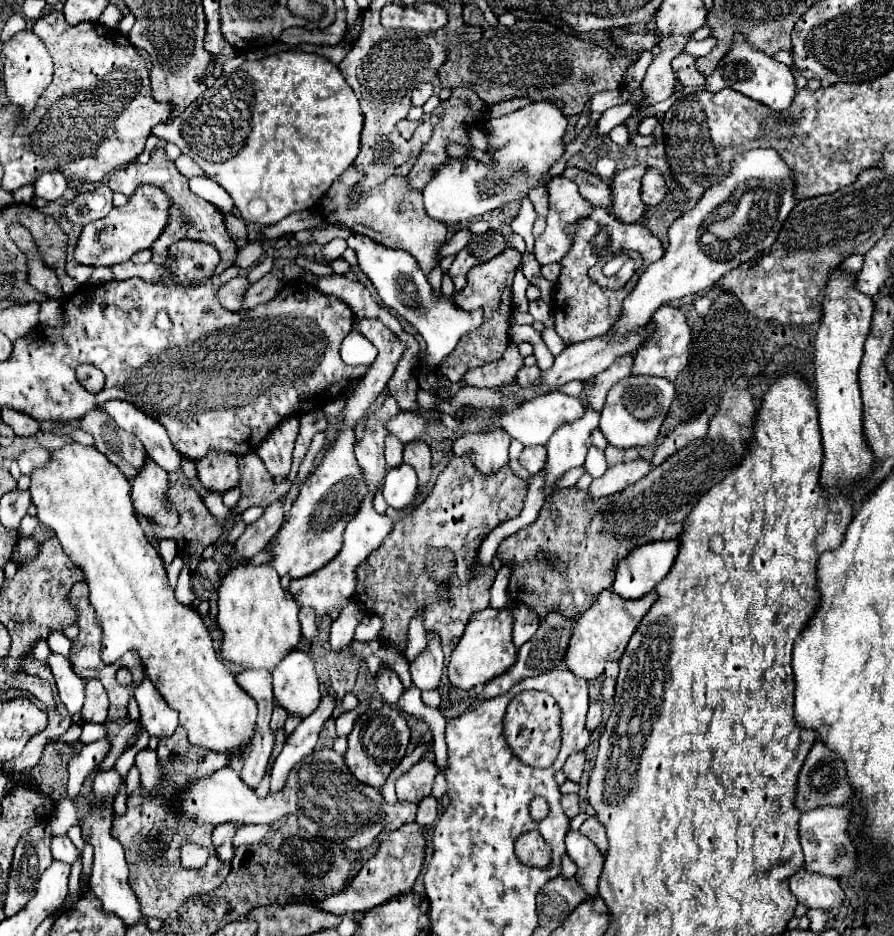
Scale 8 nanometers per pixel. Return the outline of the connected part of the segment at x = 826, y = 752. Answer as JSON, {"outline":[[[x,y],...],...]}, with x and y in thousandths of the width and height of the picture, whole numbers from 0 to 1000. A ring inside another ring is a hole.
{"outline":[[[913,791],[913,795],[908,797],[895,829],[893,829],[893,846],[890,846],[890,861],[899,868],[906,863],[915,863],[915,861],[937,861],[949,857],[949,853],[953,850],[955,842],[951,840],[949,831],[946,831],[946,818],[942,814],[942,810],[931,803],[922,793]]]}

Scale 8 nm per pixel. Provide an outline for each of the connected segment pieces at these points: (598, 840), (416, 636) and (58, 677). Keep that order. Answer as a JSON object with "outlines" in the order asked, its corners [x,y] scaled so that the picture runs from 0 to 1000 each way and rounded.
{"outlines":[[[[655,874],[655,878],[651,880],[649,889],[653,893],[658,893],[667,904],[669,908],[673,910],[673,915],[678,915],[678,908],[680,908],[680,900],[678,900],[678,887],[673,885],[673,880],[669,880],[667,874]]],[[[468,652],[465,658],[459,662],[456,683],[453,700],[459,709],[478,691],[477,674],[472,667],[472,652]]],[[[56,697],[54,712],[58,714],[60,726],[65,731],[65,744],[69,752],[76,756],[78,763],[85,763],[92,759],[94,752],[94,726],[87,726],[87,722],[81,718],[78,707],[63,697]]]]}

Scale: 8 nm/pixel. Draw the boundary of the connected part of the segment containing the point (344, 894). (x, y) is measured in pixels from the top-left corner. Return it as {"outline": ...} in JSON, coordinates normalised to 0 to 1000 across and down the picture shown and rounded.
{"outline":[[[465,878],[436,889],[436,893],[425,902],[423,910],[394,938],[389,949],[385,949],[380,955],[369,957],[369,962],[358,964],[358,970],[365,974],[371,974],[376,979],[385,979],[385,976],[416,972],[418,968],[425,968],[441,957],[461,953],[463,940],[465,940],[465,936],[472,927],[472,921],[474,921],[474,904],[477,904],[474,893],[477,893],[474,885],[468,882]]]}

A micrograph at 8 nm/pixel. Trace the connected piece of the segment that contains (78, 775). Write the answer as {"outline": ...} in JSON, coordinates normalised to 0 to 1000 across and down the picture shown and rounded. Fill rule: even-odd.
{"outline":[[[107,791],[103,795],[92,797],[83,808],[78,808],[78,812],[76,812],[76,848],[81,848],[83,853],[87,850],[96,829],[105,823],[105,818],[110,818],[121,808],[121,803],[123,803],[123,793]],[[83,842],[87,846],[78,846]]]}

